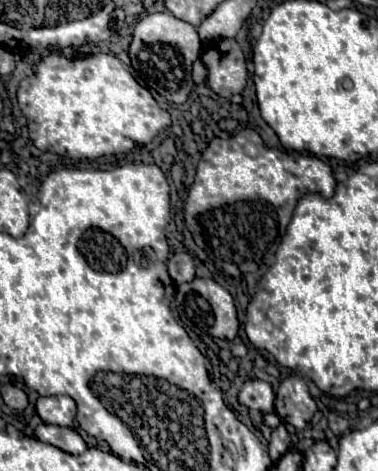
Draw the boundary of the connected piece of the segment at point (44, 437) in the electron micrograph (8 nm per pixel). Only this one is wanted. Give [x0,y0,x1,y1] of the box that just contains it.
[35,423,87,455]

